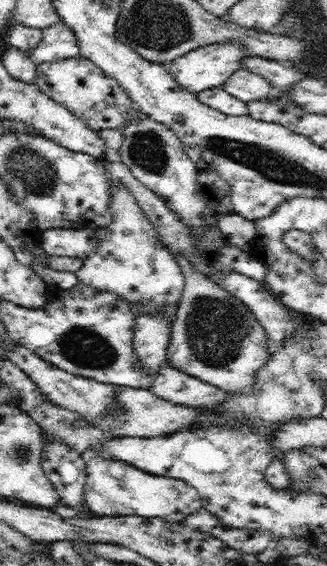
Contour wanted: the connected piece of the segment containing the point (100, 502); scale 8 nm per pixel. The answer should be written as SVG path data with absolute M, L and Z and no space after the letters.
M87 457L85 461L83 501L85 507L93 511L95 515L160 516L171 524L186 521L187 517L190 517L196 509L203 506L198 492L194 488L188 487L188 484L182 480L154 476L126 463L93 459L93 457Z

